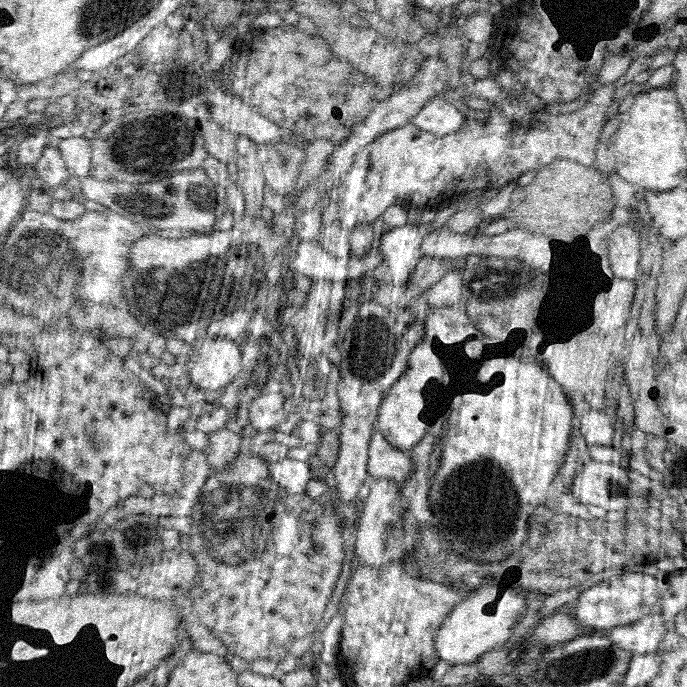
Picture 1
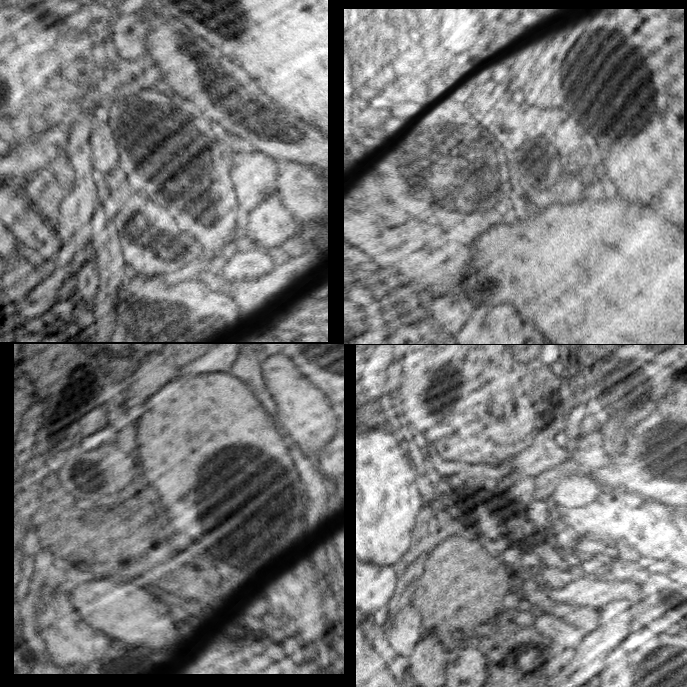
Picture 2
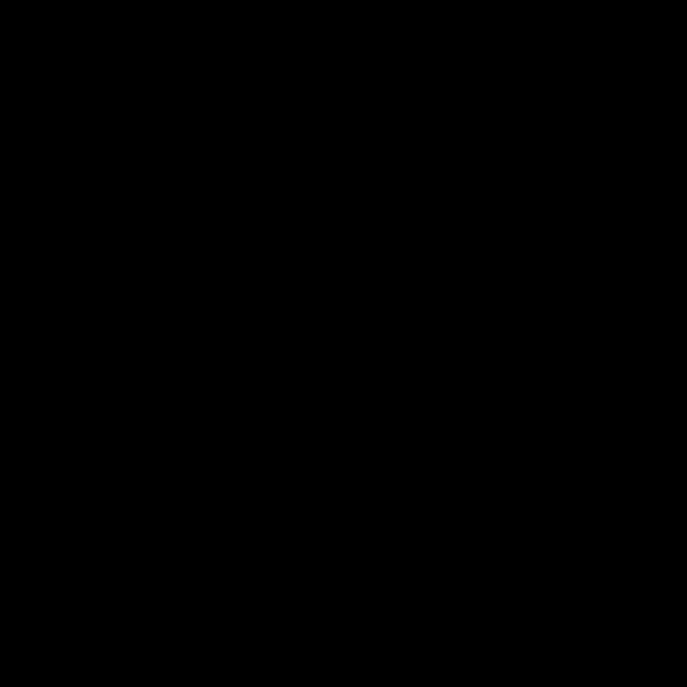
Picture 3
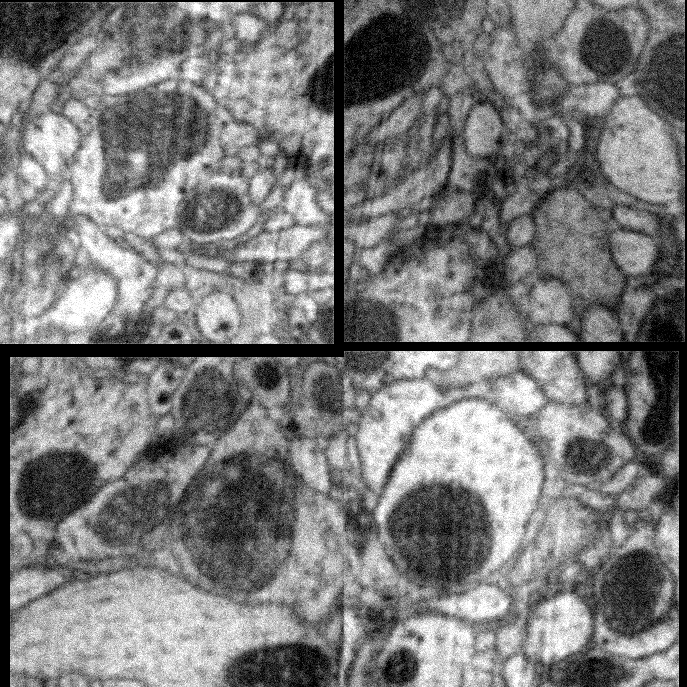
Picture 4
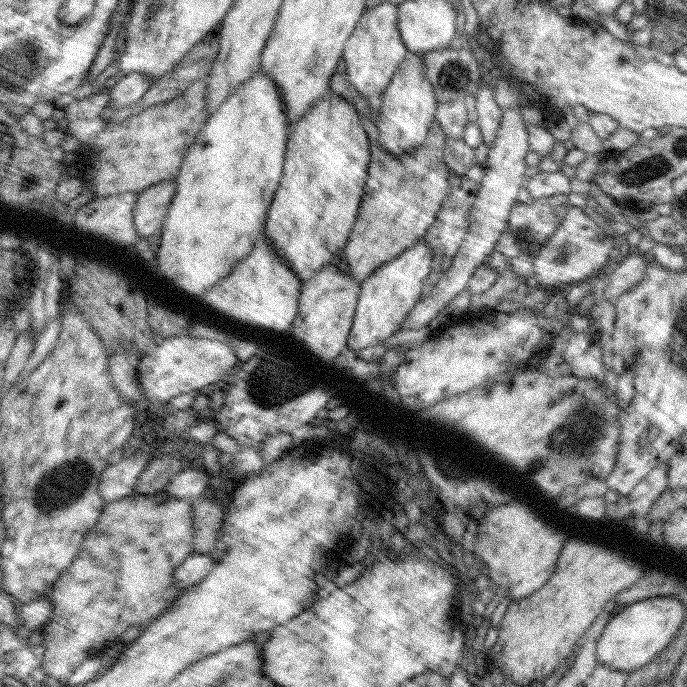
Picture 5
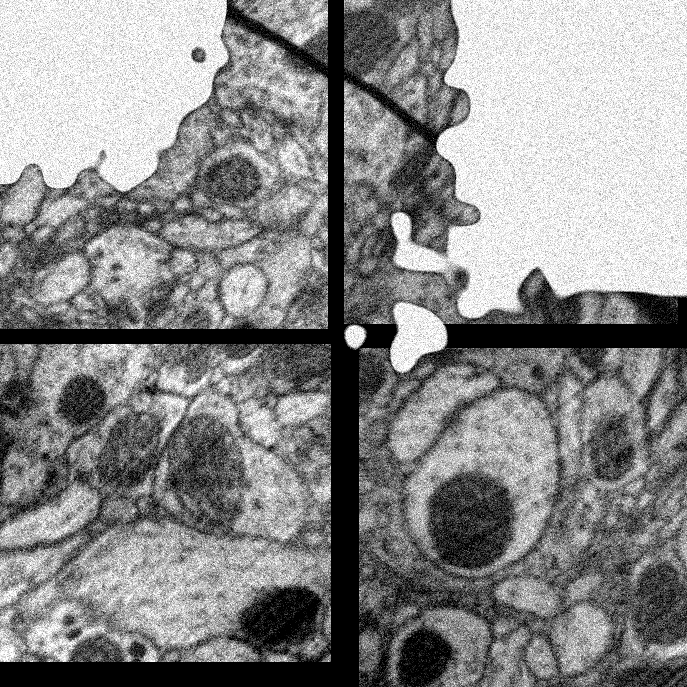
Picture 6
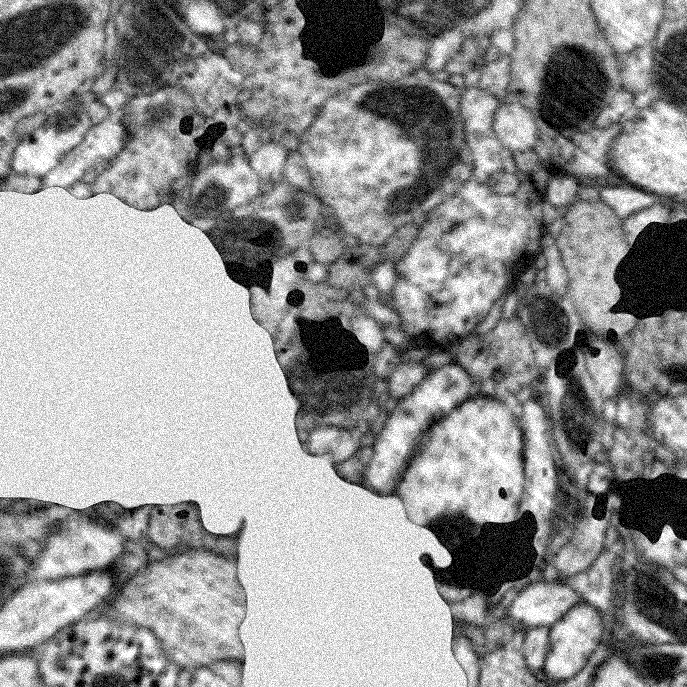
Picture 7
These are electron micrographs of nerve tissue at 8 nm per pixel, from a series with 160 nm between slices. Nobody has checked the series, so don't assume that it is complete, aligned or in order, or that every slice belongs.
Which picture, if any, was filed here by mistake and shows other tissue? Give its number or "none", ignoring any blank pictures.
5

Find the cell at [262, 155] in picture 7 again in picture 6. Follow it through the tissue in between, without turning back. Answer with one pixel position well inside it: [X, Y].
[294, 159]

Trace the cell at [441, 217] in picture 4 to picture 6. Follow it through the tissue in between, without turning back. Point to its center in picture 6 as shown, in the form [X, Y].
[393, 123]

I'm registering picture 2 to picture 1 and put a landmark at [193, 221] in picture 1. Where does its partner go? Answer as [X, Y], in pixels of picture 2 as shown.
[157, 255]

